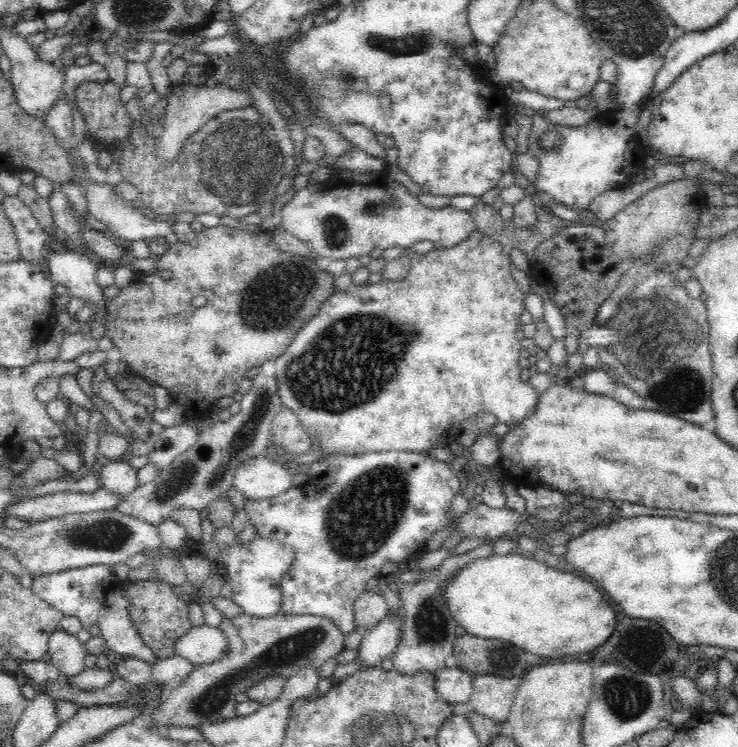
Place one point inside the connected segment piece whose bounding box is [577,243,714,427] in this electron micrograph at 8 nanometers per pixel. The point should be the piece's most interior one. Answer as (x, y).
(649, 332)

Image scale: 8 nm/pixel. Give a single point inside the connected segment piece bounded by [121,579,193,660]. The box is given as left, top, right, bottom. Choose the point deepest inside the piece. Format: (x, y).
(161, 618)

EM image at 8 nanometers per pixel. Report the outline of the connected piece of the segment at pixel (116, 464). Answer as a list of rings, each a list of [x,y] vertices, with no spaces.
[[[105,461],[100,472],[99,486],[116,497],[128,496],[136,488],[136,472],[126,461]]]

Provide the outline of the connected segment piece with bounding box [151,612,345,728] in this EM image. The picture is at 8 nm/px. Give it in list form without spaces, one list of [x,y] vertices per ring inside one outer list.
[[[280,612],[270,617],[256,617],[241,613],[232,619],[224,618],[217,628],[225,634],[227,641],[225,655],[208,664],[194,665],[192,672],[189,672],[179,685],[168,688],[158,710],[151,714],[156,724],[162,725],[163,728],[165,725],[192,728],[203,723],[235,718],[238,716],[234,709],[237,704],[236,697],[241,692],[246,692],[253,684],[273,676],[287,679],[301,668],[319,669],[327,660],[335,659],[345,650],[343,632],[330,620],[320,616]]]

